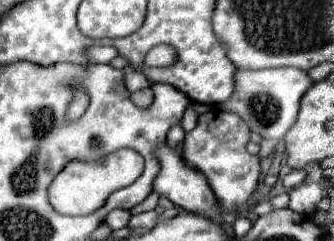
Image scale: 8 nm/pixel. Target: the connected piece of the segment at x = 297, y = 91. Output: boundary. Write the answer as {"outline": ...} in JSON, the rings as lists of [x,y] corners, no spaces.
{"outline":[[[269,68],[269,70],[249,70],[249,72],[237,70],[235,94],[225,104],[219,104],[219,108],[237,112],[253,132],[281,140],[297,120],[301,96],[311,88],[311,84],[313,84],[311,76],[297,68]]]}

